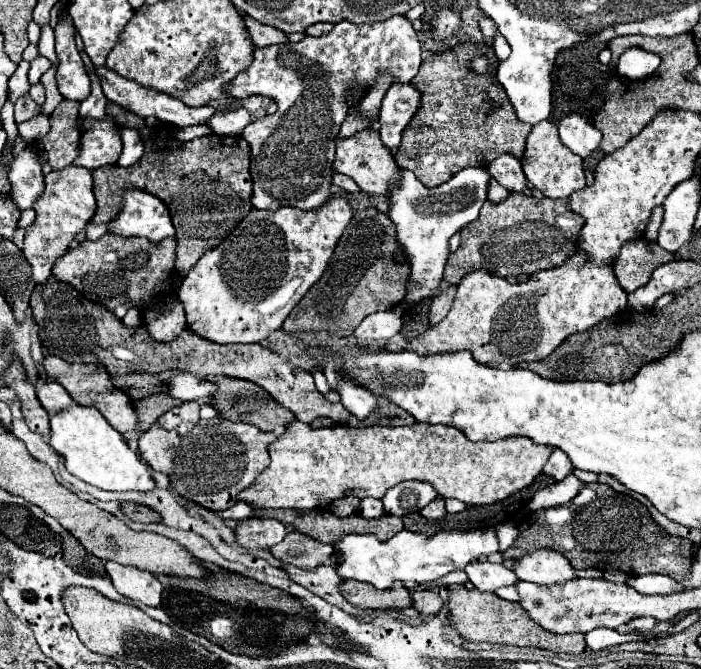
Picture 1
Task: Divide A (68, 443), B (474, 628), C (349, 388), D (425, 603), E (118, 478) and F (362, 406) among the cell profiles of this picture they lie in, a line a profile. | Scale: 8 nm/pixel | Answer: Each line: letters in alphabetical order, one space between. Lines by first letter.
A E
B
C F
D

